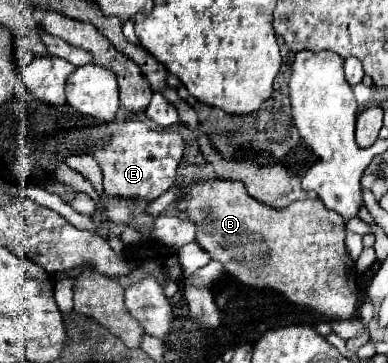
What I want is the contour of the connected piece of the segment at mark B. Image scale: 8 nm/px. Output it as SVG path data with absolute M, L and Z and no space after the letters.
M220 178L190 184L186 188L186 196L190 196L190 204L176 204L178 210L186 212L188 218L196 224L198 230L196 242L200 242L202 248L206 246L206 252L210 252L212 260L222 262L226 272L230 272L246 286L278 290L290 302L312 308L318 314L324 314L330 320L332 330L344 340L364 332L362 322L358 322L356 318L356 304L358 304L356 268L354 268L354 260L350 258L344 246L346 224L338 212L324 208L322 200L318 198L298 200L286 208L272 208L254 200L246 192L242 182L230 182Z

